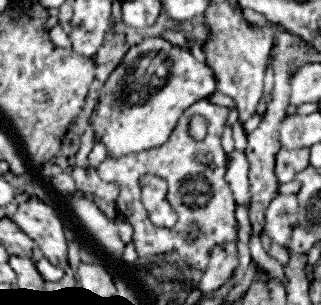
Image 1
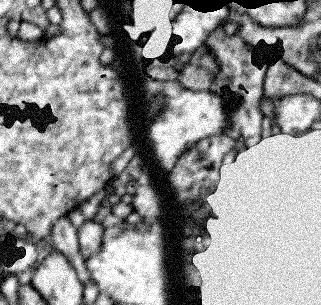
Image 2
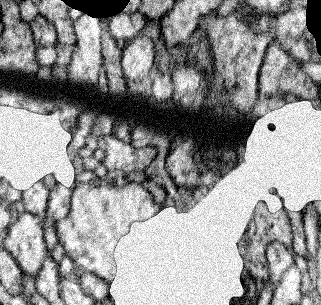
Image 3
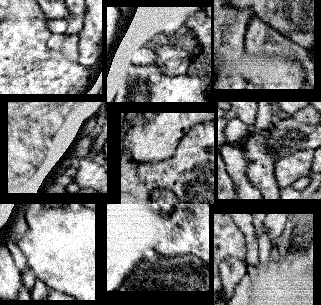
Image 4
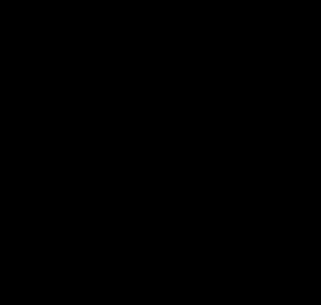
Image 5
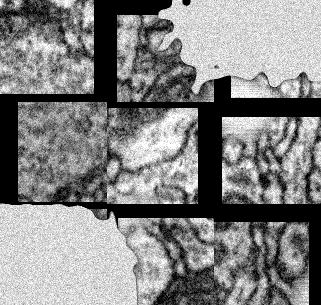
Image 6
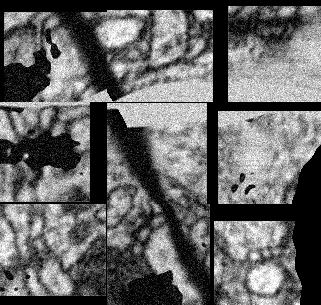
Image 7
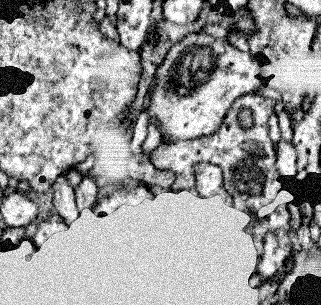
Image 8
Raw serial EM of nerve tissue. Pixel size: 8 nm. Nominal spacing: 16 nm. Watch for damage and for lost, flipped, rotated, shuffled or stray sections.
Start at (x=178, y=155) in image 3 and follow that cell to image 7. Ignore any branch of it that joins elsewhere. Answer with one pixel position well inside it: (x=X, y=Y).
(x=119, y=201)

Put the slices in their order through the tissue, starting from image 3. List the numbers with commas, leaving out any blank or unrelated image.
3, 4, 2, 8, 1, 6, 7

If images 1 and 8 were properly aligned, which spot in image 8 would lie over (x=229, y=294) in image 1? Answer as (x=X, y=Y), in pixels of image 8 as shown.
(x=283, y=282)

